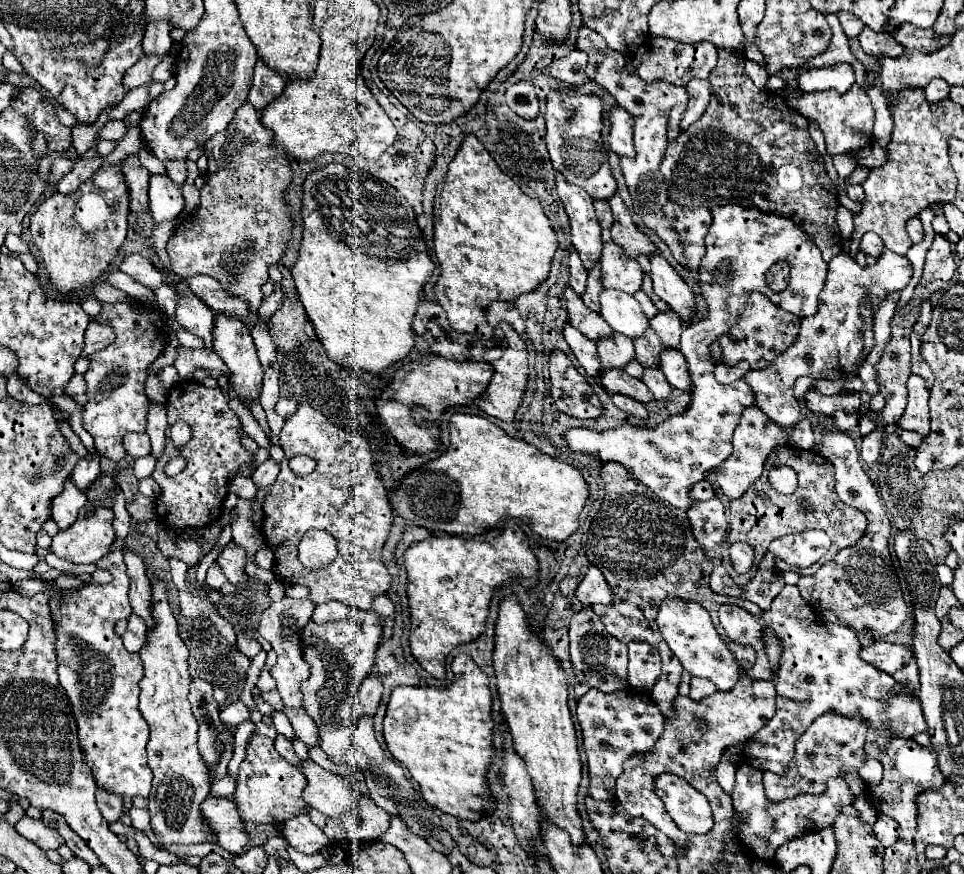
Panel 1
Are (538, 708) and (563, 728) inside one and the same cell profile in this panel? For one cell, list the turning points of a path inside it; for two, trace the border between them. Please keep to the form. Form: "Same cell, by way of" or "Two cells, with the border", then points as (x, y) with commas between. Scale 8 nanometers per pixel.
Same cell, by way of (557, 714)

